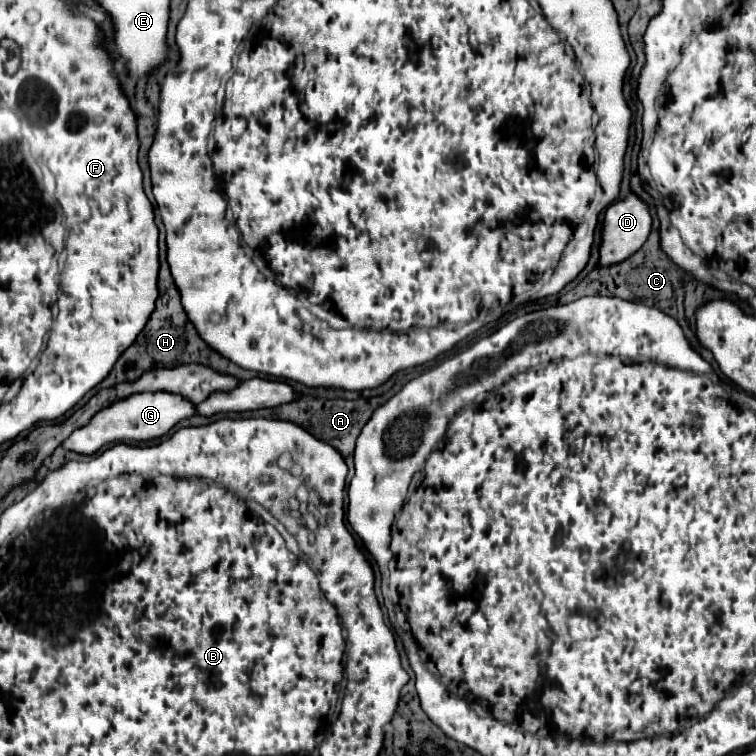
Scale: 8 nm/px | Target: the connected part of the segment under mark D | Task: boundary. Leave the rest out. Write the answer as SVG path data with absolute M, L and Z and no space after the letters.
M631 192L625 200L619 200L619 202L611 204L605 212L599 264L601 266L611 266L611 264L623 262L629 256L633 256L639 250L639 246L643 246L643 242L647 242L647 238L651 234L651 226L653 226L653 220L651 220L651 214L649 214L649 206L637 194Z

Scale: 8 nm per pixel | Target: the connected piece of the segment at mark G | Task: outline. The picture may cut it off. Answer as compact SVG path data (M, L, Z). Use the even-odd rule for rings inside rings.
M143 392L143 394L133 394L127 400L119 400L109 408L103 408L101 414L95 414L89 424L83 428L77 428L65 442L65 450L73 450L77 454L95 454L99 448L111 442L145 442L153 440L159 436L165 436L179 420L193 416L193 404L187 402L185 398L179 398L177 394L169 392Z

